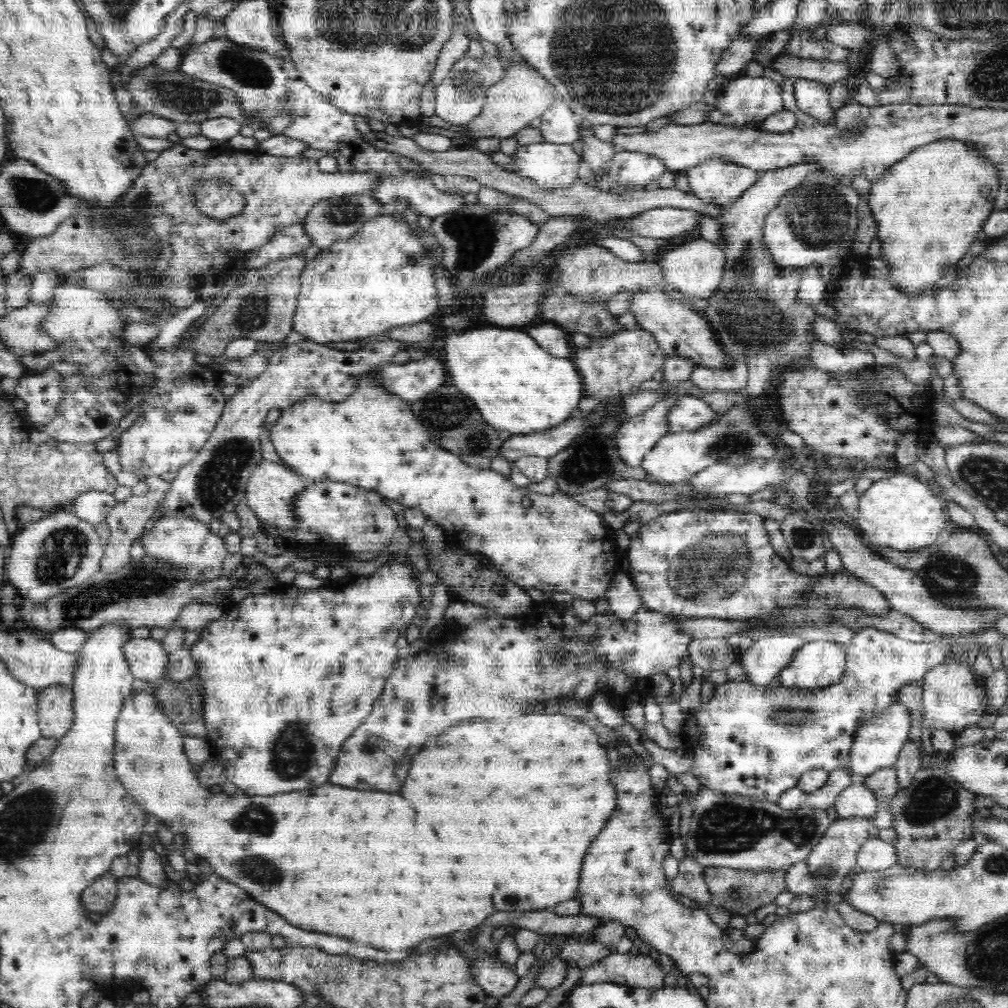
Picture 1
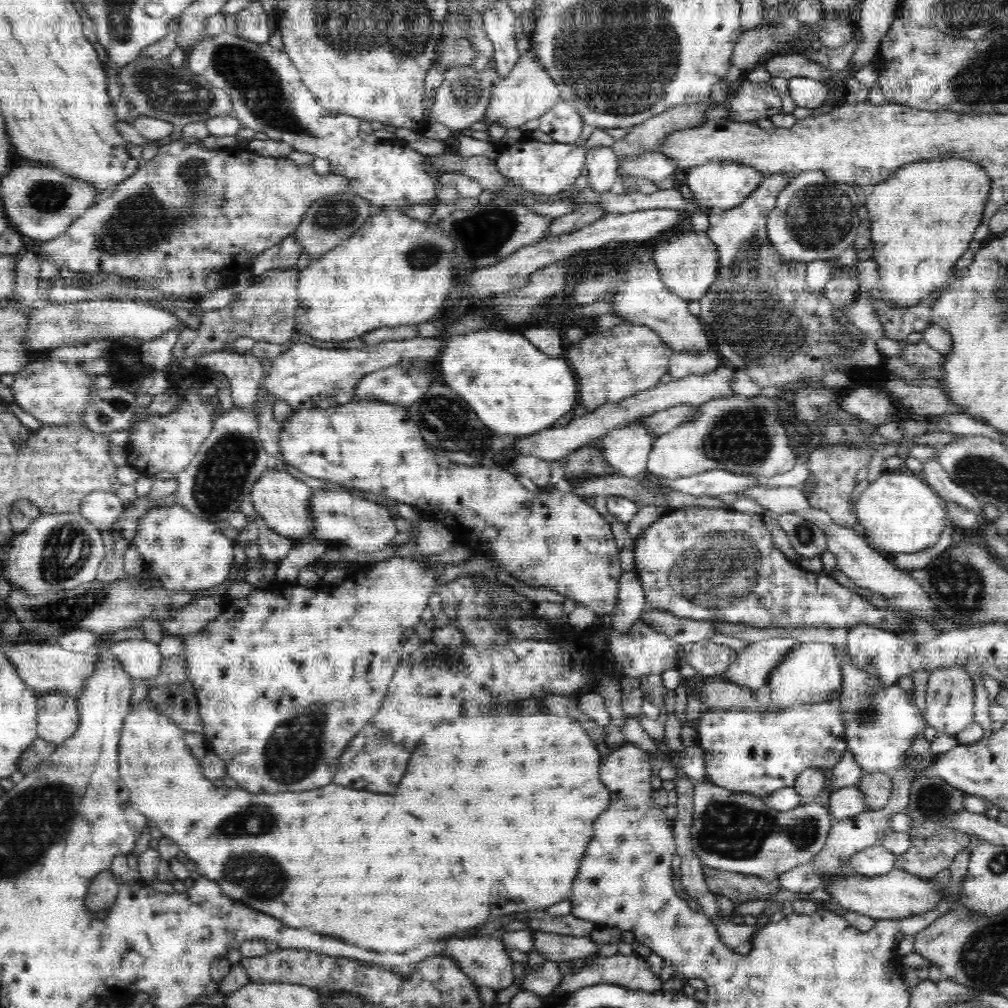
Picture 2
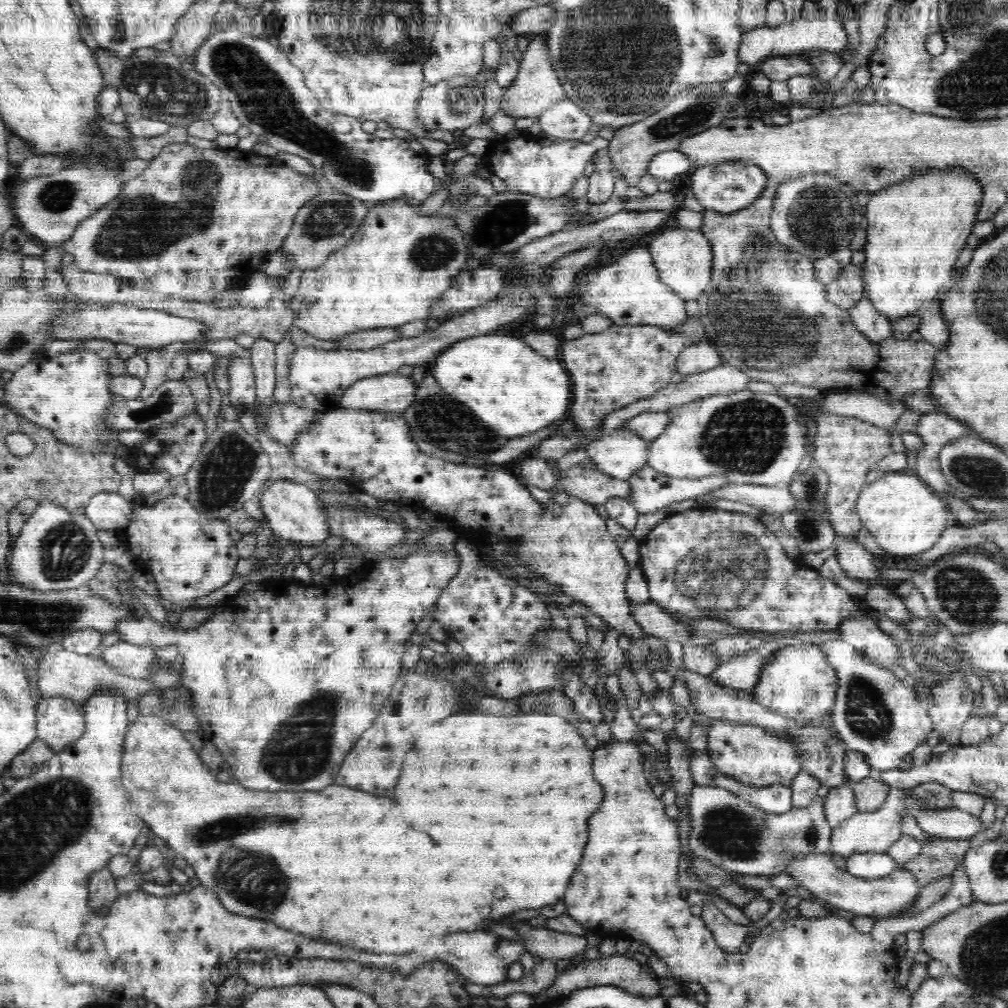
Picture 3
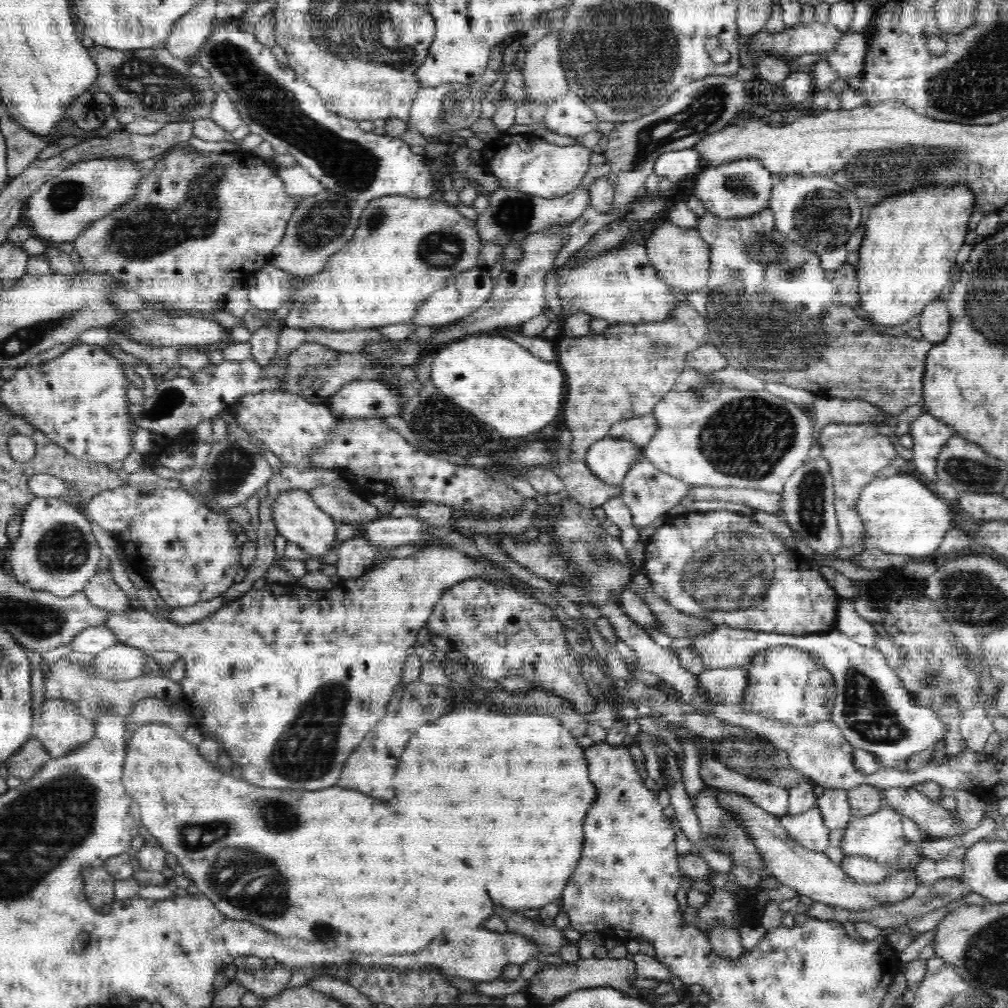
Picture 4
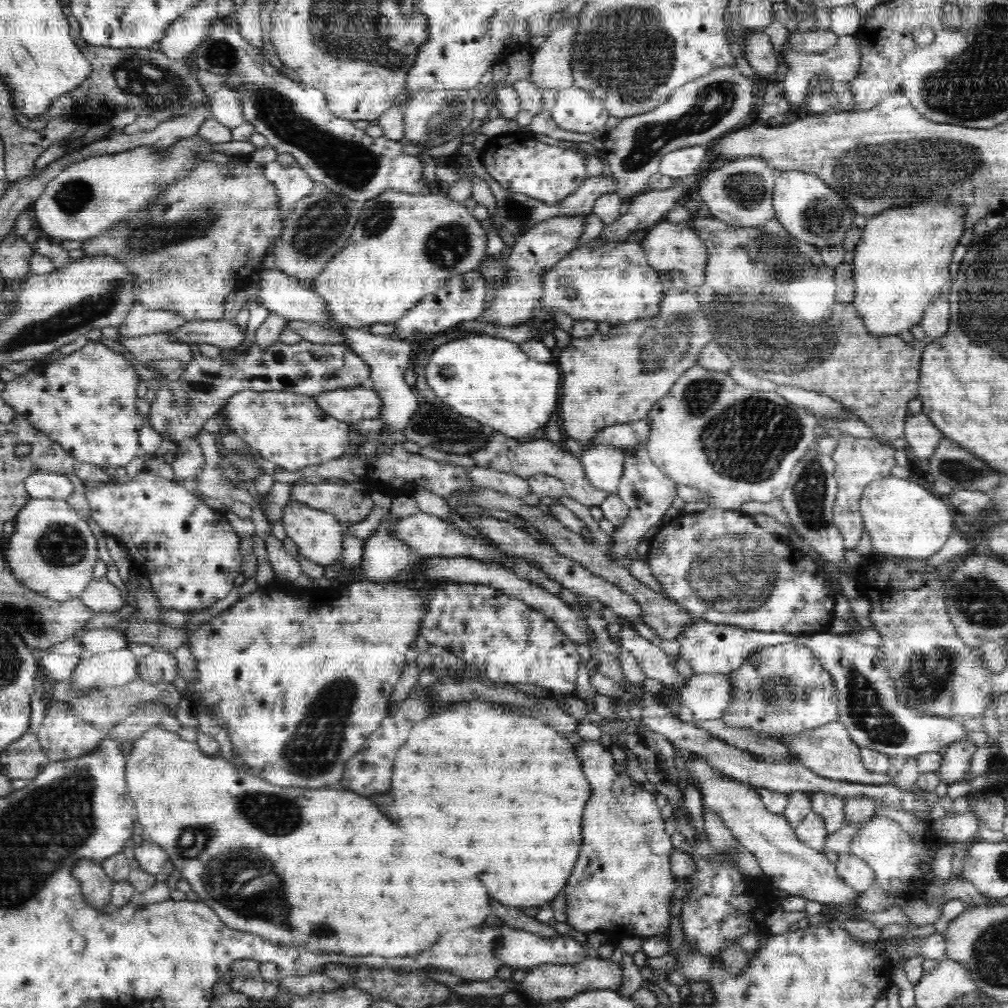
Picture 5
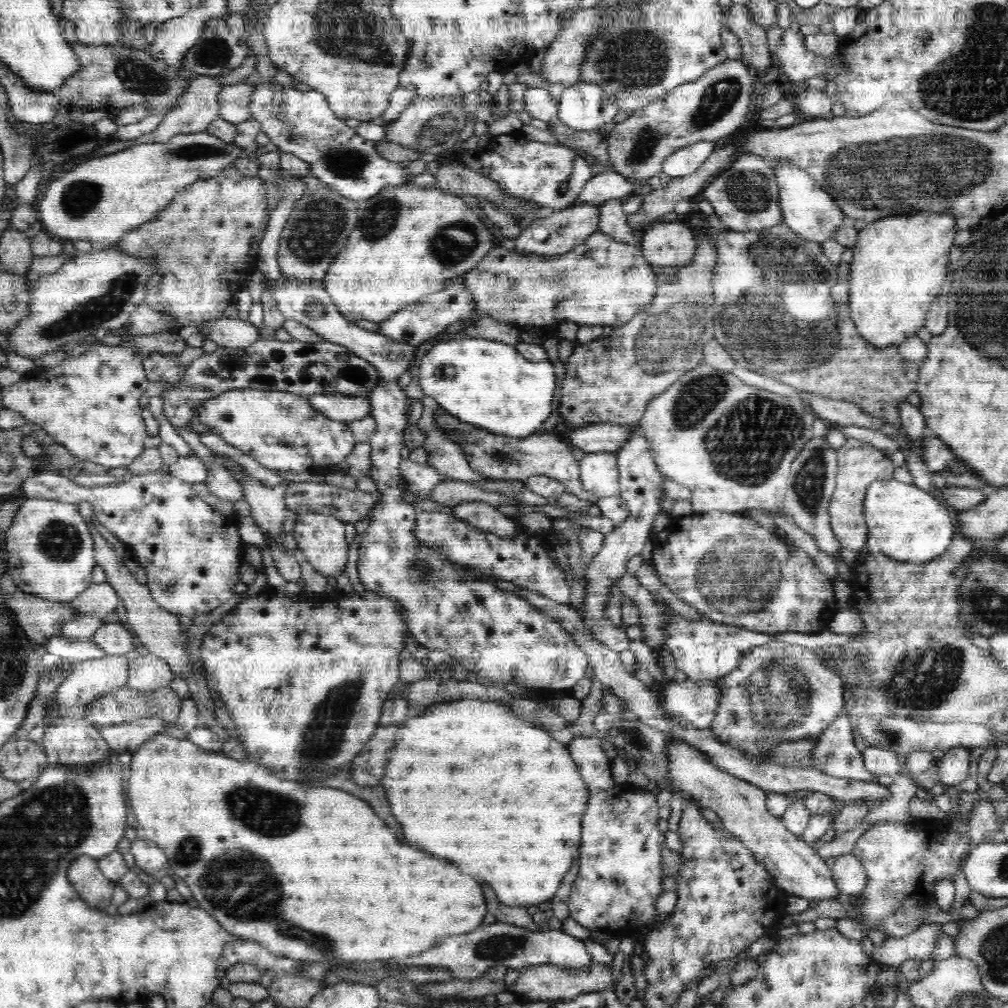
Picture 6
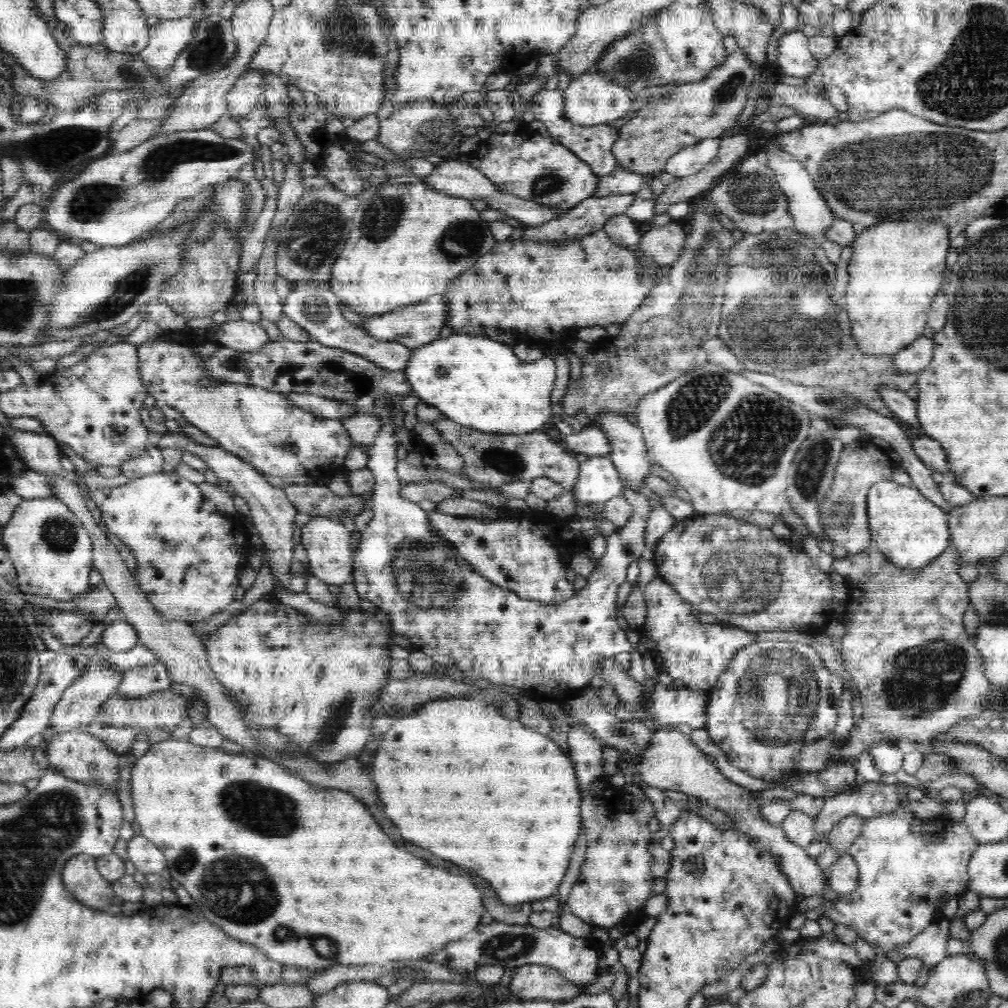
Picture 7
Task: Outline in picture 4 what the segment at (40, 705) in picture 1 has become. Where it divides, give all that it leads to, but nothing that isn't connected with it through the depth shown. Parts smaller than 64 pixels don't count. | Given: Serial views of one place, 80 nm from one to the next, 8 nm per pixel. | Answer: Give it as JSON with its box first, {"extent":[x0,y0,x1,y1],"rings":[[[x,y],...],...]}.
{"extent":[34,699,96,758],"rings":[[[46,699],[42,703],[42,716],[35,720],[34,737],[38,739],[50,758],[71,753],[94,738],[96,727],[66,699]]]}

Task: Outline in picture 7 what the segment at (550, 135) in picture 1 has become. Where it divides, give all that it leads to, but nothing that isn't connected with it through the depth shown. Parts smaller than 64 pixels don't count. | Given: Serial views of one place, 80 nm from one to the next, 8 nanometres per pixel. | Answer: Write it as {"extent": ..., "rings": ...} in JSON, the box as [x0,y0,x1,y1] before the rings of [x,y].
{"extent":[563,69,635,126],"rings":[[[591,69],[571,79],[568,87],[563,91],[563,98],[566,117],[582,126],[611,124],[614,120],[622,121],[635,102],[632,91],[620,85],[618,79],[610,79],[608,75]]]}

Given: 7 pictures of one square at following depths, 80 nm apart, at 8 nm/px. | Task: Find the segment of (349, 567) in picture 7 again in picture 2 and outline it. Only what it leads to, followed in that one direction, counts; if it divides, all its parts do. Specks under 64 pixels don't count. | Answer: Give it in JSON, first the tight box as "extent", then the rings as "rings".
{"extent":[250,467,314,543],"rings":[[[271,467],[266,474],[252,486],[250,498],[255,510],[275,534],[281,534],[290,540],[299,543],[303,538],[312,536],[314,521],[310,513],[310,498],[313,490],[302,480],[292,477],[284,470],[275,470]]]}

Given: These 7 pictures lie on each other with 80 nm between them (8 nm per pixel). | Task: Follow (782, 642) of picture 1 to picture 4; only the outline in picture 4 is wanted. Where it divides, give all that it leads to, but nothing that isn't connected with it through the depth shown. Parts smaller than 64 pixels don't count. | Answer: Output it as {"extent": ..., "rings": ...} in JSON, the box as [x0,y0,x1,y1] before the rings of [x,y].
{"extent":[698,665,748,706],"rings":[[[748,665],[709,669],[698,676],[700,695],[709,706],[736,704],[748,686]]]}

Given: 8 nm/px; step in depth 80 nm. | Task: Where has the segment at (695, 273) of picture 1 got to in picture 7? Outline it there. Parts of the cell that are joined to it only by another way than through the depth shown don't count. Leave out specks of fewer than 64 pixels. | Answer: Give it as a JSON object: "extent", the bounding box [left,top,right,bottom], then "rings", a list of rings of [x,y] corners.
{"extent":[637,222,686,266],"rings":[[[677,222],[652,228],[641,236],[637,251],[648,262],[658,266],[671,266],[684,250],[686,232]]]}

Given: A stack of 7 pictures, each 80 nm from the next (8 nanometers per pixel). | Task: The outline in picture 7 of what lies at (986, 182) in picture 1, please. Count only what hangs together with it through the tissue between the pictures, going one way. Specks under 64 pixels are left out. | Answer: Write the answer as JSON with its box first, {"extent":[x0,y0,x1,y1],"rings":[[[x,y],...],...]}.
{"extent":[842,220,950,356],"rings":[[[939,220],[924,222],[880,222],[868,227],[851,245],[854,249],[848,265],[848,278],[842,303],[851,322],[851,335],[859,351],[868,356],[892,356],[898,350],[922,337],[932,315],[934,297],[942,286],[942,273],[948,269],[946,256],[950,248],[950,236],[945,224]]]}

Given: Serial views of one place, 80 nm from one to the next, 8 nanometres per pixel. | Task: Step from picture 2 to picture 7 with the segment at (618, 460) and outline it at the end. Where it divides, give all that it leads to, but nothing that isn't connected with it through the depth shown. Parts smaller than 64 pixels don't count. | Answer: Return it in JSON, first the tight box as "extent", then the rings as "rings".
{"extent":[570,455,622,504],"rings":[[[608,455],[588,457],[579,463],[578,478],[570,491],[580,504],[605,503],[622,494],[622,479]]]}

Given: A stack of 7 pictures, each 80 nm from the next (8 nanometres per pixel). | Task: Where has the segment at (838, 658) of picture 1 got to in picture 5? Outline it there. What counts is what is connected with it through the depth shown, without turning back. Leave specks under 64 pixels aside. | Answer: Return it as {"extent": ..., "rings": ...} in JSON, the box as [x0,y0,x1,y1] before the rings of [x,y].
{"extent":[721,642,839,739],"rings":[[[787,642],[754,651],[738,670],[730,673],[730,681],[734,694],[721,718],[734,729],[750,729],[768,738],[778,739],[782,736],[800,735],[839,720],[839,691],[831,674],[822,667],[812,650],[798,643]]]}

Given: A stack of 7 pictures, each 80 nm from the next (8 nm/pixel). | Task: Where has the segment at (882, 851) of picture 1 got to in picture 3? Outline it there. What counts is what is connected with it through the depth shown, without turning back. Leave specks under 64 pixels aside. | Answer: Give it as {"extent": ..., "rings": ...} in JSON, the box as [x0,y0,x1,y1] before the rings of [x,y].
{"extent":[846,852,899,880],"rings":[[[881,852],[856,853],[846,857],[846,871],[868,880],[888,876],[899,866],[890,855]]]}

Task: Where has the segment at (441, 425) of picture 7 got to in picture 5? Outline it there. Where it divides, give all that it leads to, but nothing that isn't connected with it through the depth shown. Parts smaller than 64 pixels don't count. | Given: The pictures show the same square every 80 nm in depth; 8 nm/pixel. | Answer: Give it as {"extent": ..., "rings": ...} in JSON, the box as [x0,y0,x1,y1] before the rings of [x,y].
{"extent":[470,431,608,507],"rings":[[[492,431],[490,440],[487,440],[486,448],[472,452],[470,457],[474,458],[476,467],[491,468],[496,472],[509,472],[522,478],[534,476],[534,474],[544,473],[548,476],[559,478],[564,484],[570,498],[574,498],[588,507],[599,506],[608,496],[603,490],[594,488],[584,476],[581,459],[570,454],[564,443],[555,443],[546,437],[532,439],[528,442],[518,442],[514,438]]]}

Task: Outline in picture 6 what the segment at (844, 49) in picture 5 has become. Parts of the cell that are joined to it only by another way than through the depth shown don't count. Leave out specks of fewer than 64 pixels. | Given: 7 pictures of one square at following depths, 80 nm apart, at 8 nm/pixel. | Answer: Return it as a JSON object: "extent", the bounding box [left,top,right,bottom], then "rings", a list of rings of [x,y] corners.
{"extent":[776,22,845,86],"rings":[[[792,22],[787,27],[778,42],[776,58],[783,70],[791,80],[793,86],[801,86],[807,78],[826,75],[827,80],[833,80],[844,69],[845,64],[839,58],[838,51],[828,58],[824,58],[806,48],[804,34],[800,32],[799,24]]]}

